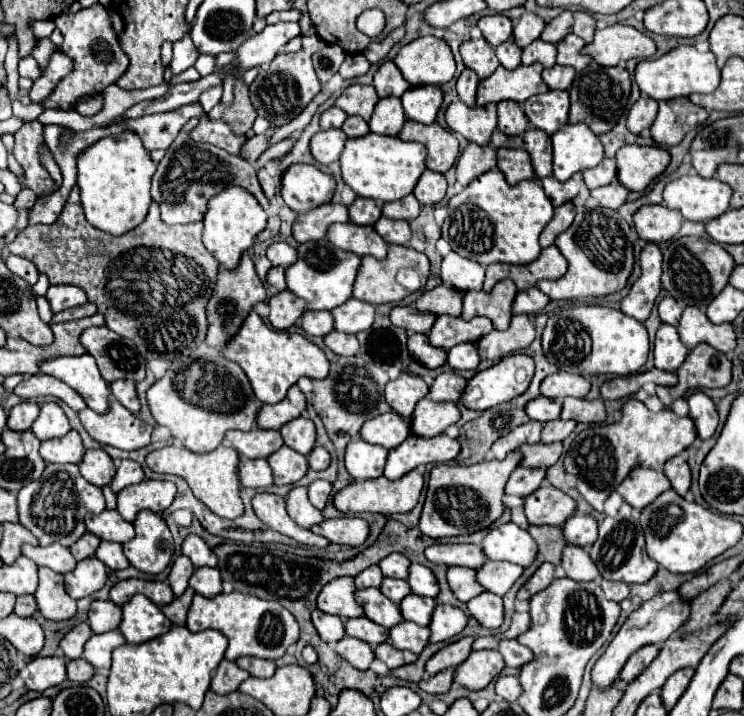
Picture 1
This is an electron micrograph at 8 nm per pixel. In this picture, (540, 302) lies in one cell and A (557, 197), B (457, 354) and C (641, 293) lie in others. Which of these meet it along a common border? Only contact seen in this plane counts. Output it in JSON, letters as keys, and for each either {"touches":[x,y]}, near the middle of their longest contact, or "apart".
{"A":"apart","B":"apart","C":"apart"}

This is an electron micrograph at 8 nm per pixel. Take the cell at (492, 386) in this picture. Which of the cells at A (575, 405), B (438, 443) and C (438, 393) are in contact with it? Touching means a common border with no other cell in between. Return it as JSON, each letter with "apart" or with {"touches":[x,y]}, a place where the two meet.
{"A":"apart","B":"apart","C":{"touches":[462,392]}}

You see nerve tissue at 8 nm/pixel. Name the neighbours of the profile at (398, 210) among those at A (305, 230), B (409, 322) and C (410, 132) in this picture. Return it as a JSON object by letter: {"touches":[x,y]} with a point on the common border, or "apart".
{"A":"apart","B":"apart","C":"apart"}

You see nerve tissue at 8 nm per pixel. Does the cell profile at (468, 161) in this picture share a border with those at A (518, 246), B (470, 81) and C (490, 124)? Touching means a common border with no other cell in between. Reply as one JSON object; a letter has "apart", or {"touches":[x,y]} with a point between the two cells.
{"A":{"touches":[478,176]},"B":"apart","C":{"touches":[478,143]}}

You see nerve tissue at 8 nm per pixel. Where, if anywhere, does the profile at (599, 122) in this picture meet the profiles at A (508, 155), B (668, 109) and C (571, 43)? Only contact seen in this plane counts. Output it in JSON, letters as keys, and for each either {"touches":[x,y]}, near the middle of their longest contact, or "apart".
{"A":"apart","B":"apart","C":{"touches":[585,67]}}

